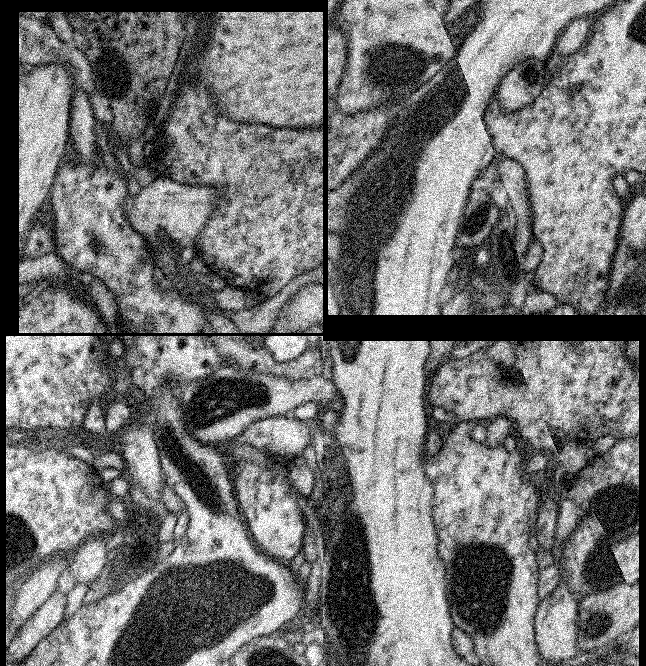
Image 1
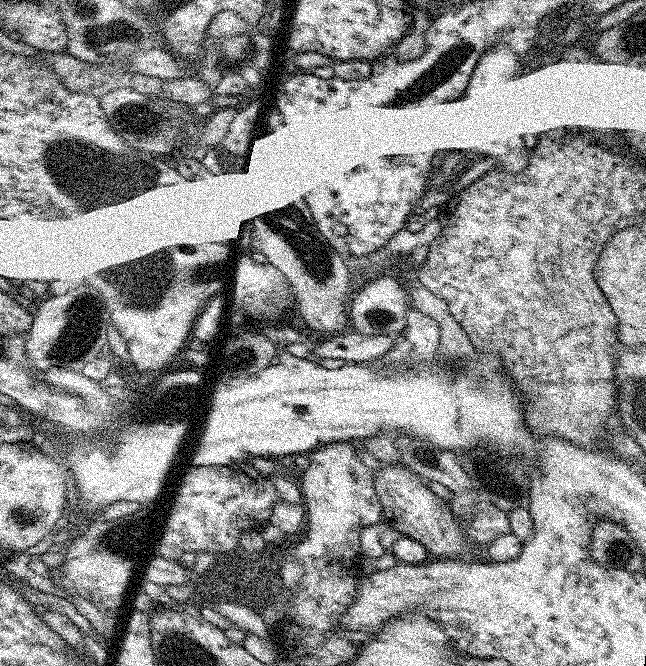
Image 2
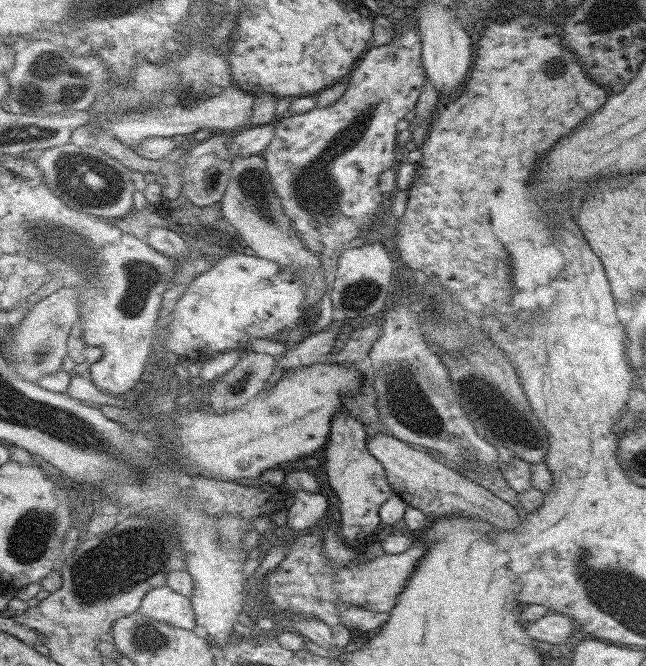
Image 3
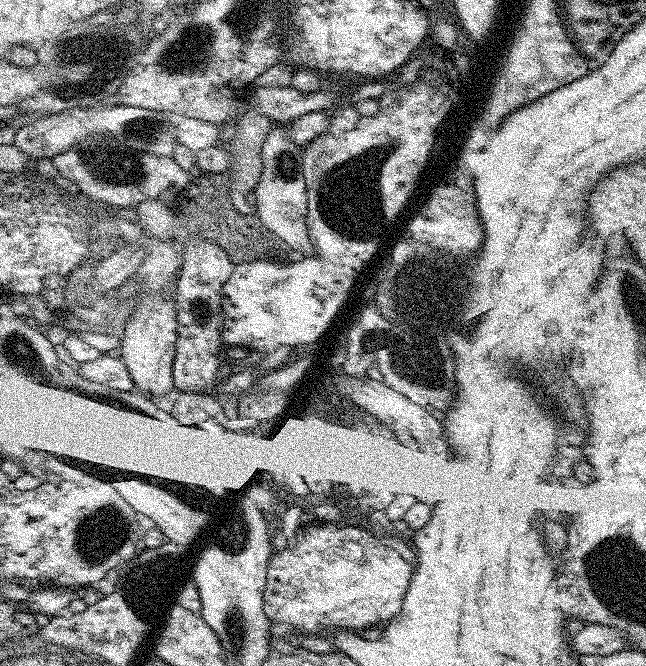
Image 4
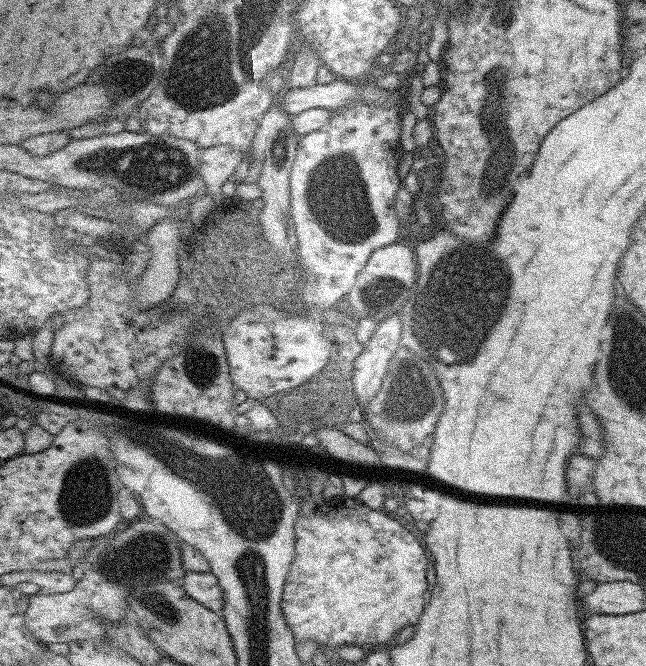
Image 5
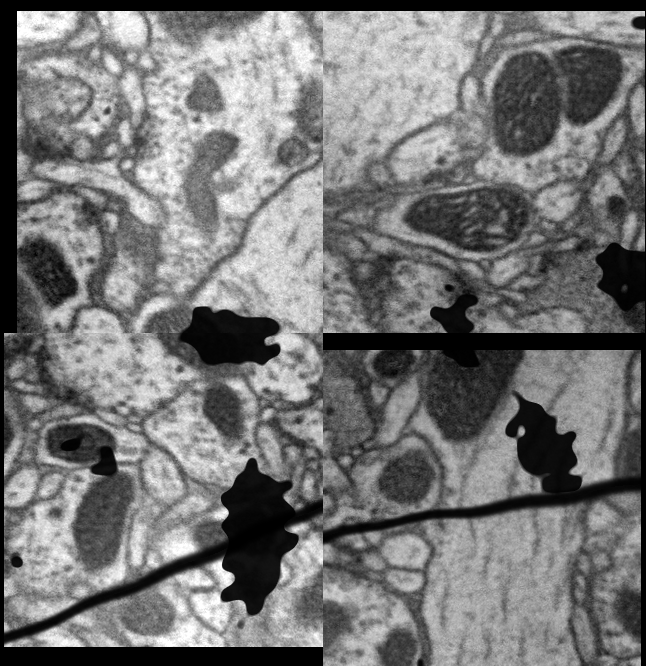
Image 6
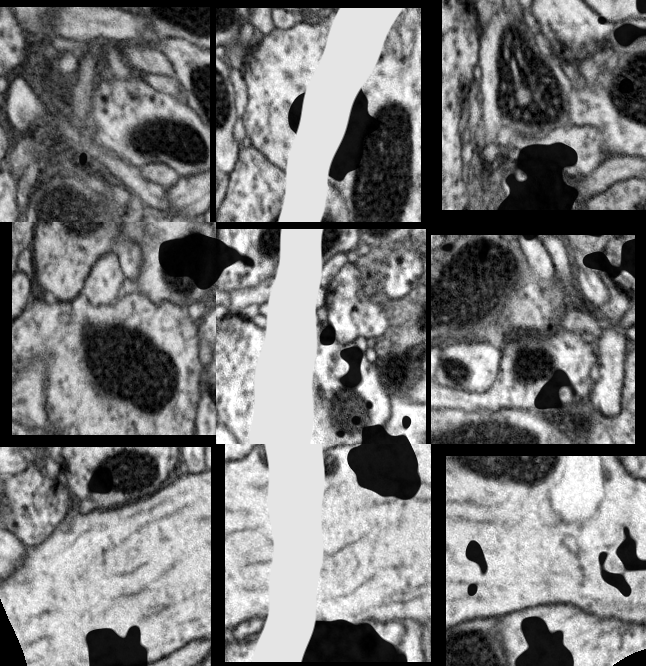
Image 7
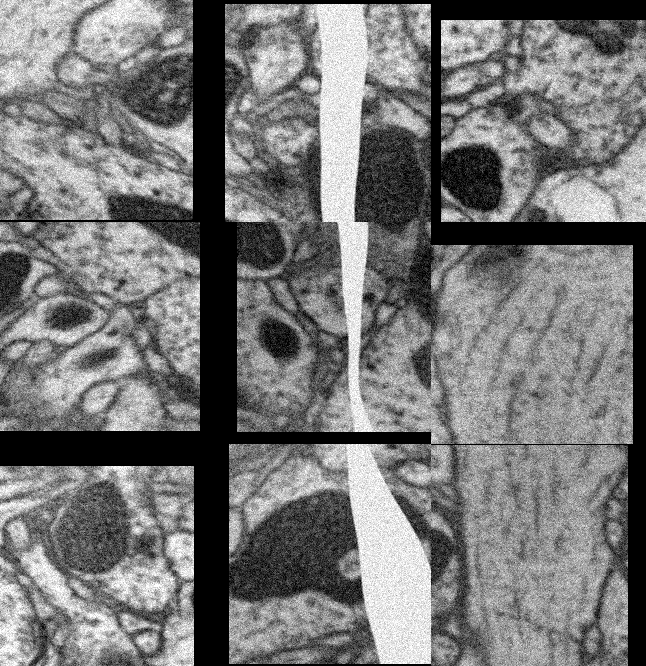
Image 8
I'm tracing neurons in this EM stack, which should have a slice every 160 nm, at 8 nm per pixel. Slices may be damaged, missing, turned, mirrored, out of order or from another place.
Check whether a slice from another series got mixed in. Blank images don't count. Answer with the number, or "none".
none

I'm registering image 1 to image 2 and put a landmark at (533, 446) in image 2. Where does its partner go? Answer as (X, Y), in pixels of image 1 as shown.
(445, 170)

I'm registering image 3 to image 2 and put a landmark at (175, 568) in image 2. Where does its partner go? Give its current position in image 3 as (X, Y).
(218, 584)

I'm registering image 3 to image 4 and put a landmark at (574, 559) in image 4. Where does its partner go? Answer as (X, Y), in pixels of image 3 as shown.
(552, 555)

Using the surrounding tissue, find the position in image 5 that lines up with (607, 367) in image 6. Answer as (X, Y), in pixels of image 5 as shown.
(604, 281)

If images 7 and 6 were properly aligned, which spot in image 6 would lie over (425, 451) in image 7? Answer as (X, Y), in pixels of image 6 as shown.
(473, 440)

